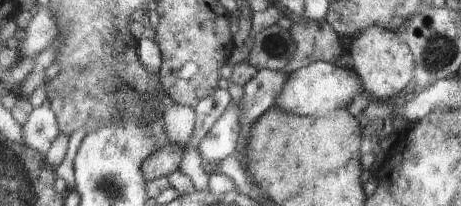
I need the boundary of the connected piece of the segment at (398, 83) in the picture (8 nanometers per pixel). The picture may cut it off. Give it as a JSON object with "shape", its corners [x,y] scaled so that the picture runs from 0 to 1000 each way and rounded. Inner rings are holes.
{"shape":[[[807,126],[781,165],[779,184],[764,194],[757,252],[766,282],[768,345],[807,485],[848,481],[852,456],[870,447],[896,379],[896,272],[892,272],[896,248],[883,204],[866,194],[861,170],[835,131]]]}

